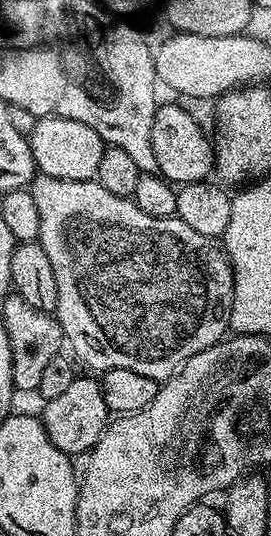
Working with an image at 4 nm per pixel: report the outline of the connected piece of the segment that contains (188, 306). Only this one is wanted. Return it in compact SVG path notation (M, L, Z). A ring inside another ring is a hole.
M38 173L34 177L31 183L31 193L35 200L35 208L39 208L39 234L40 244L43 248L43 252L47 252L47 260L51 260L51 268L55 272L55 280L59 284L59 300L57 301L57 308L55 311L55 317L57 323L61 326L61 332L64 341L67 343L73 351L71 351L72 357L76 359L78 363L81 362L85 366L90 366L93 370L98 372L104 372L106 370L114 370L115 368L131 368L131 372L139 372L139 376L147 376L148 378L156 378L158 380L164 380L173 377L178 370L181 369L183 363L187 360L191 360L191 356L195 356L199 352L203 352L207 348L211 348L216 342L221 341L230 333L231 327L229 321L231 320L231 308L233 307L233 297L235 296L235 288L233 287L233 265L229 262L229 255L225 253L224 249L220 245L211 244L210 239L199 236L199 232L195 232L195 228L191 228L191 224L187 224L182 218L176 216L172 218L156 218L155 216L147 216L147 212L143 212L143 208L139 208L133 203L132 198L120 198L115 196L111 192L107 192L107 188L103 188L96 180L90 180L87 182L79 182L77 180L59 180L58 178L52 178L46 174Z

